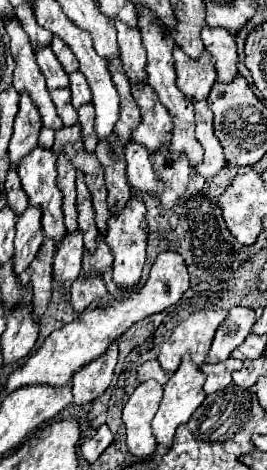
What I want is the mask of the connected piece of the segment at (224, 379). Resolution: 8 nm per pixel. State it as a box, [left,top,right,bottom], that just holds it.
[201,358,241,394]

